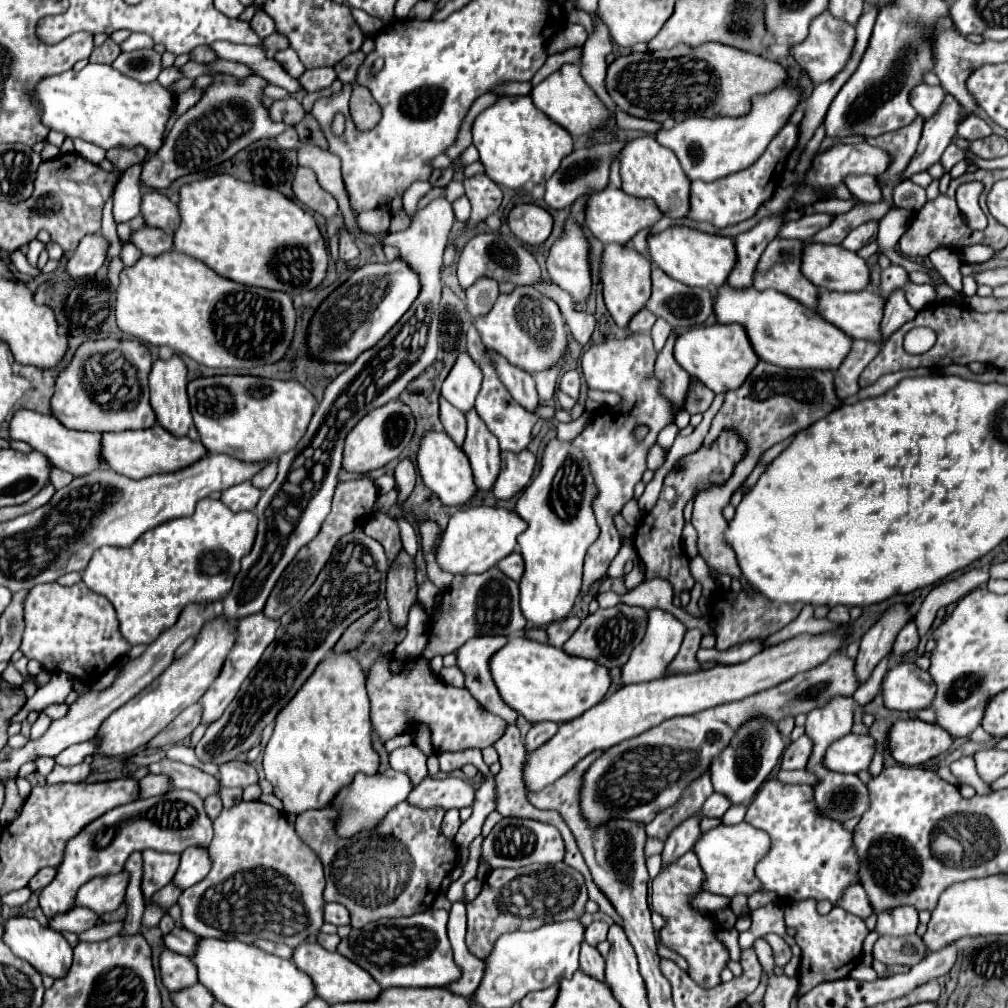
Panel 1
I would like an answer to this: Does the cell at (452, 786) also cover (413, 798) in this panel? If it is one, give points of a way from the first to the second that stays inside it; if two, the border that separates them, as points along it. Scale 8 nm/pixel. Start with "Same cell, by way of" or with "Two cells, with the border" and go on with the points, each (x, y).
Same cell, by way of (425, 785)

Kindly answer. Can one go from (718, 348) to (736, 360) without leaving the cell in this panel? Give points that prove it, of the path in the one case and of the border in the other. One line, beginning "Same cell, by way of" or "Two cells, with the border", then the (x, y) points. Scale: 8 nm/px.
Same cell, by way of (728, 352)

